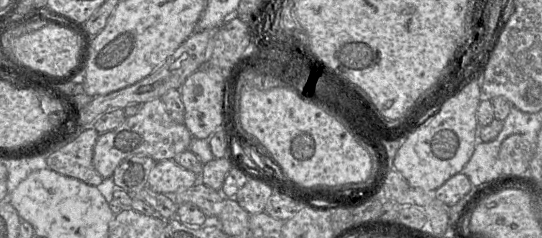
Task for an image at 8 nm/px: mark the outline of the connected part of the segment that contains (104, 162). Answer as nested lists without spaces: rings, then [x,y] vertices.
[[[157,98],[144,103],[137,114],[126,117],[118,128],[99,135],[94,147],[93,165],[104,179],[111,179],[115,169],[125,159],[134,155],[146,155],[155,161],[173,159],[189,149],[192,138],[186,125],[175,122],[161,98]]]

